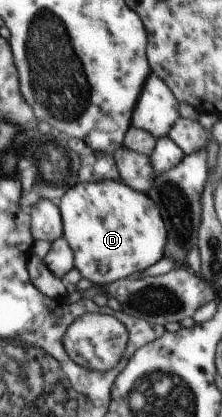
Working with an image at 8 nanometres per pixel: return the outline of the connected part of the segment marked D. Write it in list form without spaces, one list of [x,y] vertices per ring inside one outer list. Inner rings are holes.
[[[121,179],[78,182],[58,201],[63,237],[74,253],[74,267],[94,284],[134,277],[163,256],[167,229],[156,203]]]

